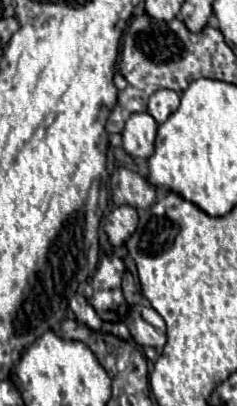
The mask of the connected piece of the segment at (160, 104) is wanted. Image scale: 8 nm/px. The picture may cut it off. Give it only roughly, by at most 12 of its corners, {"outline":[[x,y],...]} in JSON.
{"outline":[[162,88],[148,100],[148,112],[162,124],[180,104],[174,90]]}

